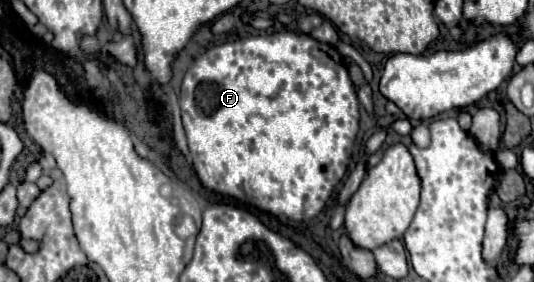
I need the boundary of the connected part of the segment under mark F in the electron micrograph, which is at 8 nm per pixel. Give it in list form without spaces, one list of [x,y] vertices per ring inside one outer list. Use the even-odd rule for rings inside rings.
[[[285,30],[285,32],[277,32],[277,34],[269,34],[269,36],[251,36],[251,38],[241,38],[235,42],[221,44],[221,46],[213,46],[201,58],[197,58],[193,62],[193,66],[187,70],[179,96],[181,96],[181,102],[179,102],[181,116],[183,116],[185,134],[187,134],[189,154],[193,158],[193,168],[195,168],[199,180],[203,182],[203,186],[207,186],[213,192],[237,198],[245,204],[251,204],[251,206],[271,212],[275,216],[287,216],[291,220],[307,220],[321,212],[321,208],[329,200],[333,188],[345,174],[345,168],[349,164],[349,156],[353,150],[353,142],[355,142],[357,130],[359,130],[359,100],[355,94],[355,86],[349,78],[347,66],[343,62],[343,56],[335,48],[317,42],[309,34]]]

